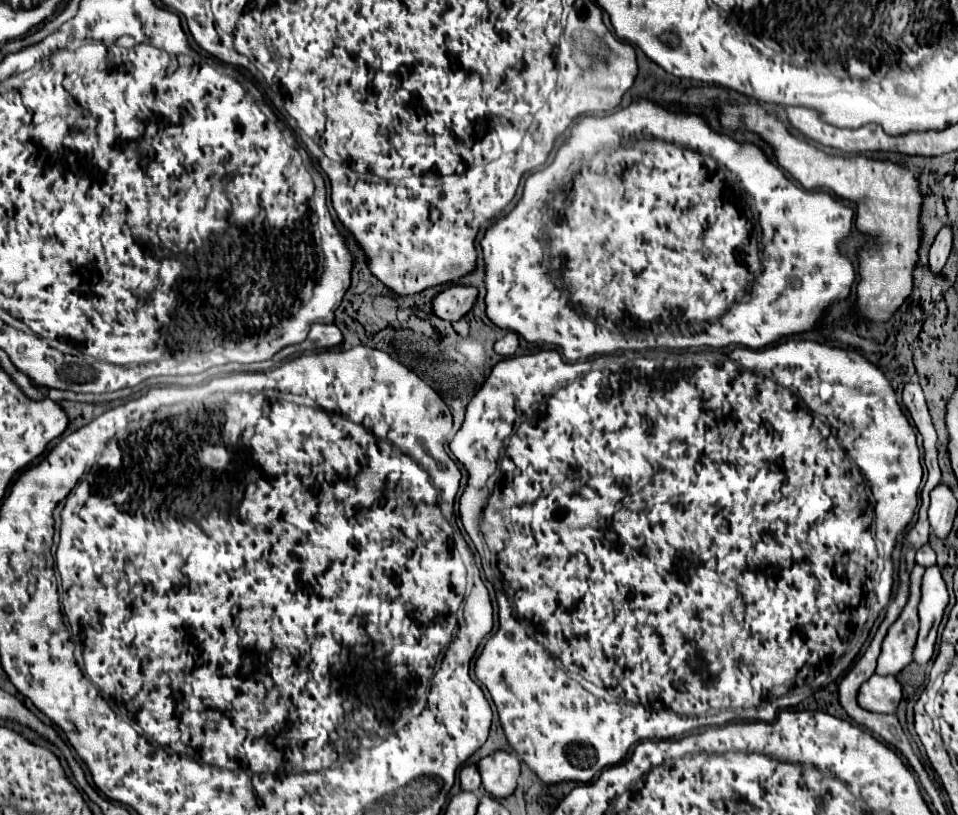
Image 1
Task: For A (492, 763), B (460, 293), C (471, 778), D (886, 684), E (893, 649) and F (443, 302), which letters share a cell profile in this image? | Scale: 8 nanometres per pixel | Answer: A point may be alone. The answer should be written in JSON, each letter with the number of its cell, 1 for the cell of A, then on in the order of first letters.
{"A":1,"B":2,"C":3,"D":4,"E":5,"F":2}

